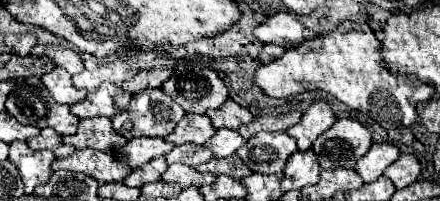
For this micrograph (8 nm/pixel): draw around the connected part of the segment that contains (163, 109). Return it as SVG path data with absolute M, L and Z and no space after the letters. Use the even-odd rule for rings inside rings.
M161 88L147 90L147 94L135 94L129 102L129 108L117 116L113 116L115 130L123 130L123 122L131 120L133 130L123 130L121 134L131 140L137 136L159 136L165 138L177 122L185 116L185 110Z

